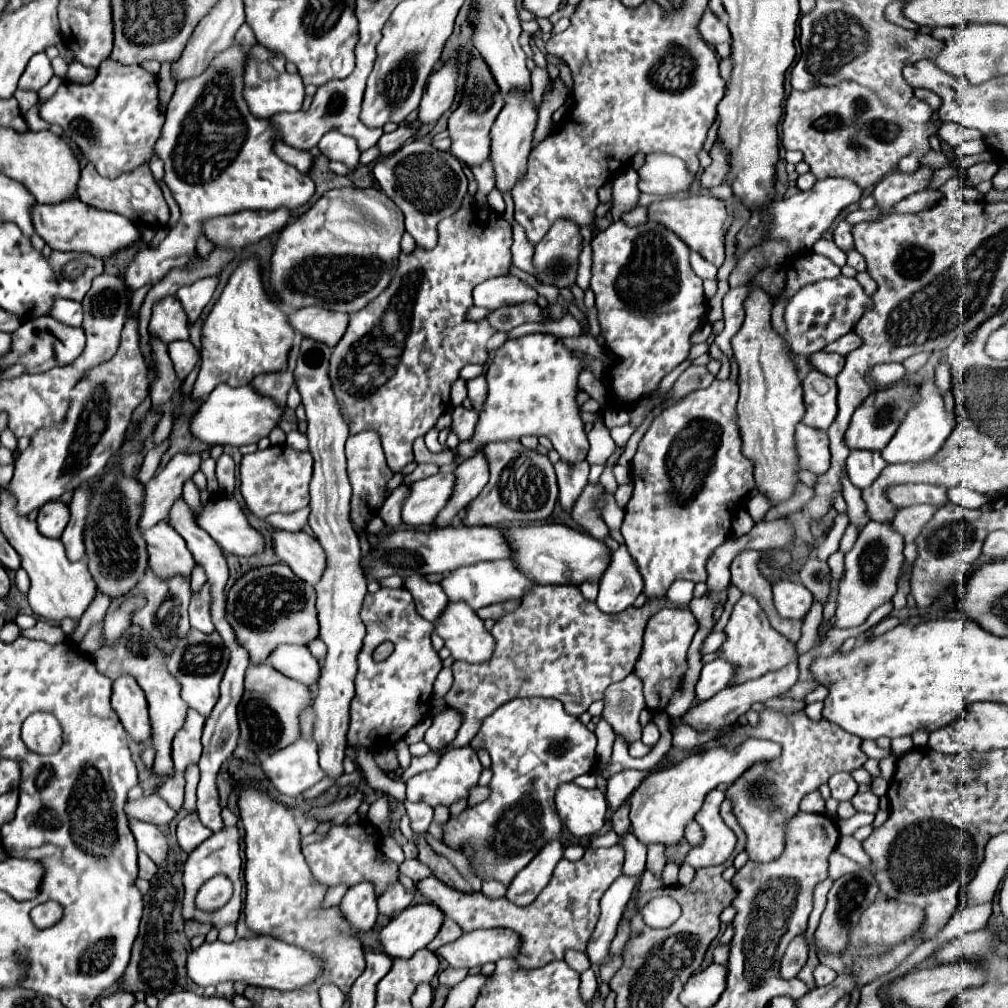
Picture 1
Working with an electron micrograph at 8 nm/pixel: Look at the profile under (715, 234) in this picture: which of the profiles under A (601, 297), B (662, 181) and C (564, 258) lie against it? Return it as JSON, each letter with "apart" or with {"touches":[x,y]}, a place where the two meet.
{"A":{"touches":[671,231]},"B":{"touches":[673,196]},"C":"apart"}

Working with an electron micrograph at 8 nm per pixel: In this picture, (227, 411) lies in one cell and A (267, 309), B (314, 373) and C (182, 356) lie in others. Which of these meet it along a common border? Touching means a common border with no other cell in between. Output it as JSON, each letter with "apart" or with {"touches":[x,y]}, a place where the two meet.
{"A":{"touches":[228,385]},"B":"apart","C":"apart"}

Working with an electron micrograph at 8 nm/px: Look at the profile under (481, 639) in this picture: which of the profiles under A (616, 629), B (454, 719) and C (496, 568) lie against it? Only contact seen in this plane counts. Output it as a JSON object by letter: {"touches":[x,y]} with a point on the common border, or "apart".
{"A":{"touches":[485,661]},"B":"apart","C":{"touches":[464,603]}}

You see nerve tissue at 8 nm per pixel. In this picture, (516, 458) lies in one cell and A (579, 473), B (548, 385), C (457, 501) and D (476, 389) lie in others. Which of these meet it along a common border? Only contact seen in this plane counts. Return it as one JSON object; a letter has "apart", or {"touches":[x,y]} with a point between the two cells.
{"A":{"touches":[557,483]},"B":{"touches":[501,440]},"C":{"touches":[488,478]},"D":"apart"}

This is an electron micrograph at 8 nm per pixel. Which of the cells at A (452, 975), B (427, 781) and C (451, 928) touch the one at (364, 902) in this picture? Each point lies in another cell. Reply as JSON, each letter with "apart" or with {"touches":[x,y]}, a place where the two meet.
{"A":"apart","B":"apart","C":"apart"}

